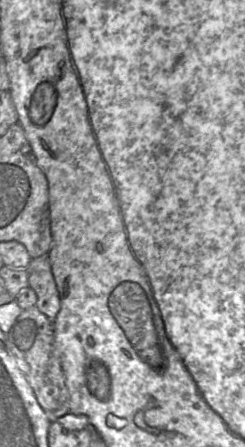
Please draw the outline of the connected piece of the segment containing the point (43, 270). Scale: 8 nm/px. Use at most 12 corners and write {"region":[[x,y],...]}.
{"region":[[48,254],[26,271],[36,307],[54,322],[60,297]]}

